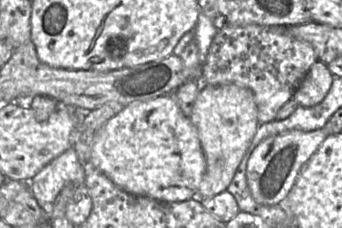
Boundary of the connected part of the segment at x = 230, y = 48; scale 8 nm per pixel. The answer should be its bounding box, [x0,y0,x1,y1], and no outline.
[202,24,318,124]

